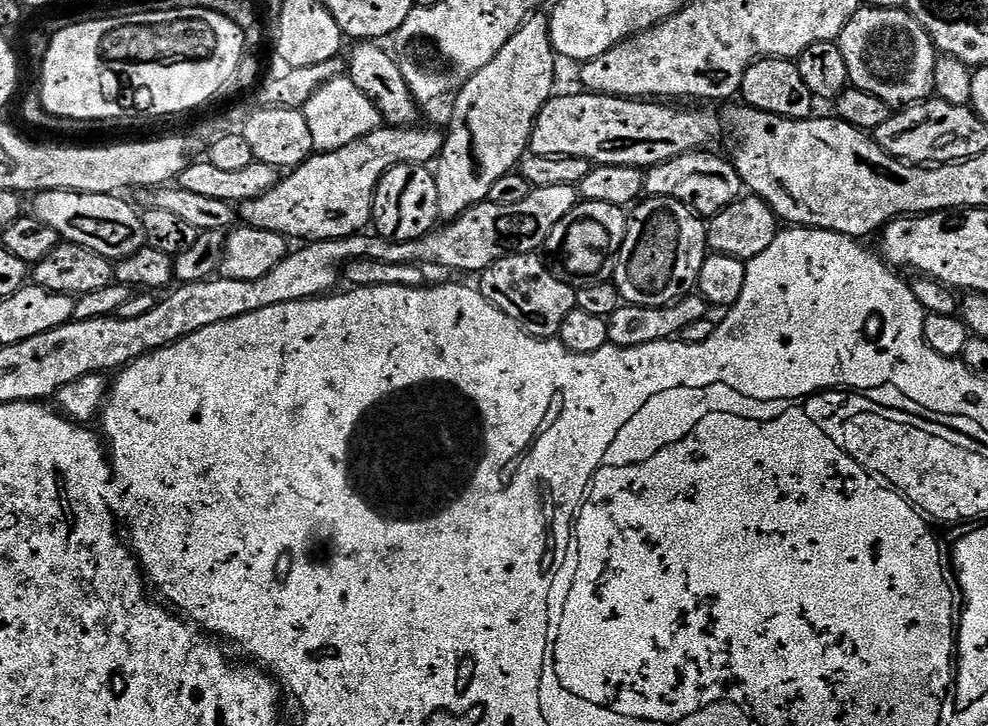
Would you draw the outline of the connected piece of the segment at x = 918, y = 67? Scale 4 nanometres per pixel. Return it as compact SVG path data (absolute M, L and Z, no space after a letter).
M861 6L842 30L839 41L842 58L846 58L846 70L851 87L866 90L874 98L882 98L893 110L909 104L919 104L933 95L934 66L938 55L930 34L903 8L869 8Z

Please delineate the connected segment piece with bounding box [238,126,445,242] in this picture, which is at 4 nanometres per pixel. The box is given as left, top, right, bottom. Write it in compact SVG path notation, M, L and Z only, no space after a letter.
M381 126L370 134L350 142L350 146L342 146L342 150L313 154L306 162L291 169L266 194L262 194L262 198L254 198L239 205L239 219L249 228L270 230L285 238L297 236L300 242L341 240L347 236L363 233L367 229L364 227L369 227L372 218L372 203L382 177L399 164L431 165L444 148L445 133L441 129L439 132L436 128L420 127Z

